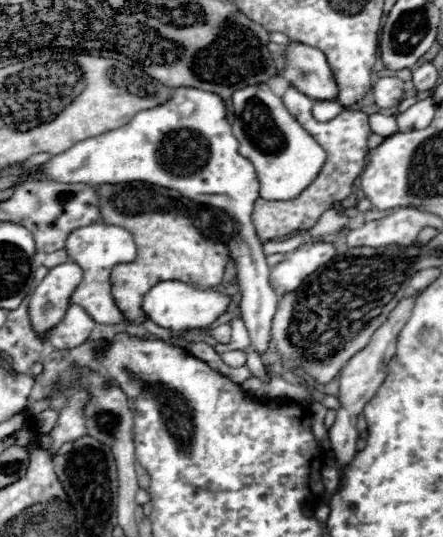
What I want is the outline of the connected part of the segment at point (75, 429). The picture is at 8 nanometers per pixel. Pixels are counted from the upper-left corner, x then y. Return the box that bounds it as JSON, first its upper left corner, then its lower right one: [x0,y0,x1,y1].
[47,391,87,457]

